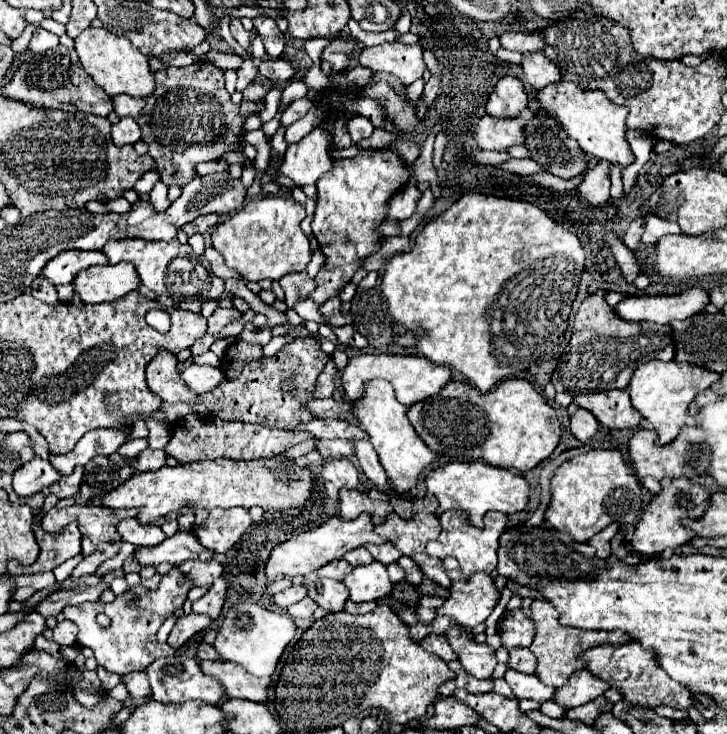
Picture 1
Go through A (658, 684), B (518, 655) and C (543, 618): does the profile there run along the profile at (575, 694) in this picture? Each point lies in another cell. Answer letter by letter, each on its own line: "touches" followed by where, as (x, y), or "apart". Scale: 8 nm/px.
A: touches (596, 675)
B: apart
C: touches (569, 678)

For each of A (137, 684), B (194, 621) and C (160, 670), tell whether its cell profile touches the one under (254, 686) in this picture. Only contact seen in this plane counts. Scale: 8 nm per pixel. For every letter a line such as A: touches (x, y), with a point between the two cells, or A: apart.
A: apart
B: apart
C: touches (214, 678)

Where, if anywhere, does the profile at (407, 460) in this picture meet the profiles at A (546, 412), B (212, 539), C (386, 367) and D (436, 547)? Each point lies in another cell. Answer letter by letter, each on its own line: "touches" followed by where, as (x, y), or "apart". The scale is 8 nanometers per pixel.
A: touches (420, 436)
B: apart
C: touches (390, 384)
D: apart

